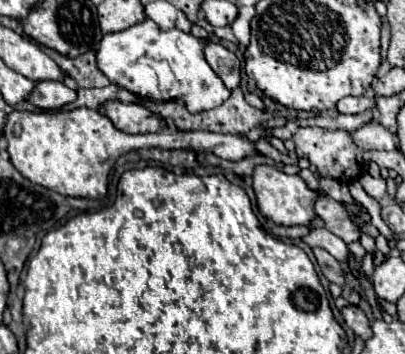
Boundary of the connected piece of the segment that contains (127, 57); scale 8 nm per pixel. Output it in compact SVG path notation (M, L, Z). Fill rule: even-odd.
M144 19L130 29L106 33L100 41L96 63L110 83L118 87L154 101L178 101L184 103L190 113L200 113L222 105L230 97L230 89L204 57L208 41L210 39L198 39L176 27L164 31L152 19Z

